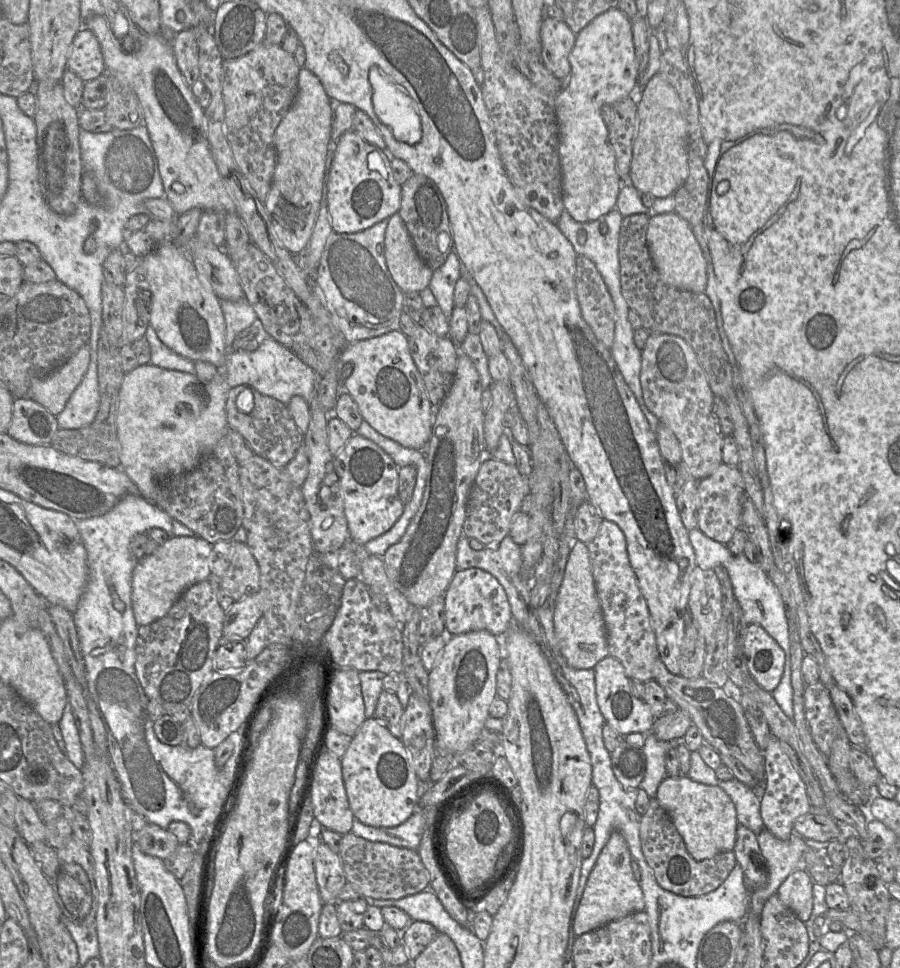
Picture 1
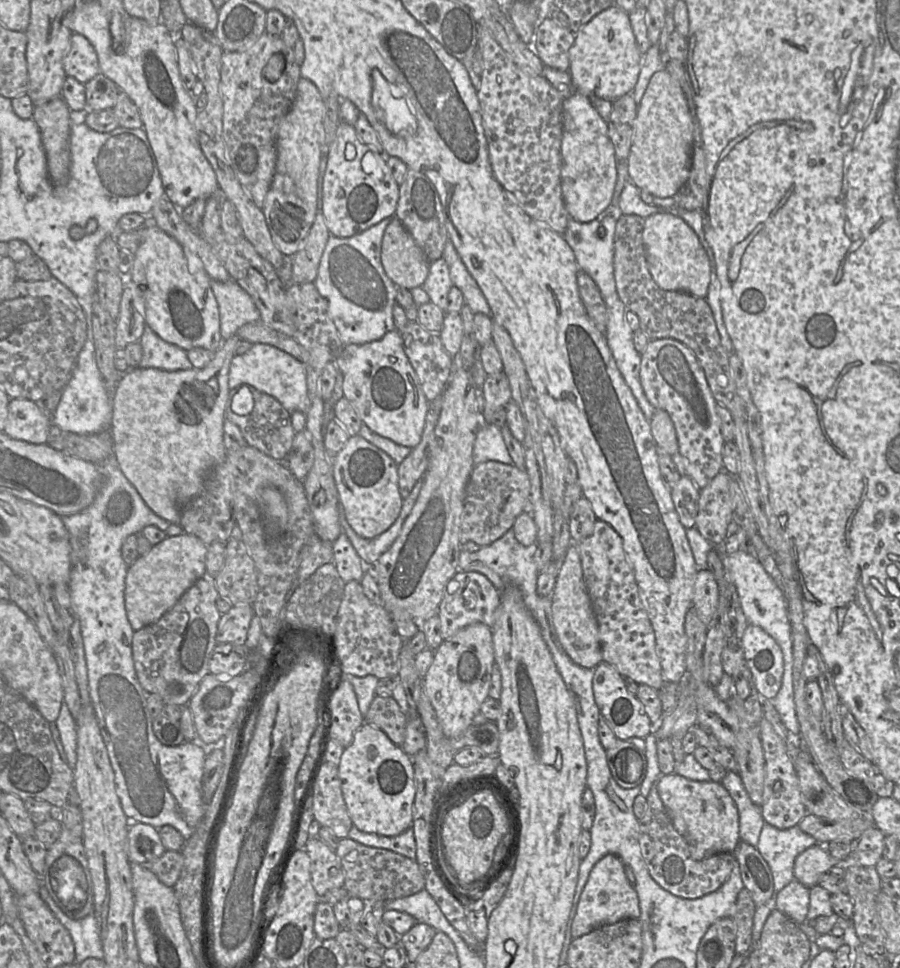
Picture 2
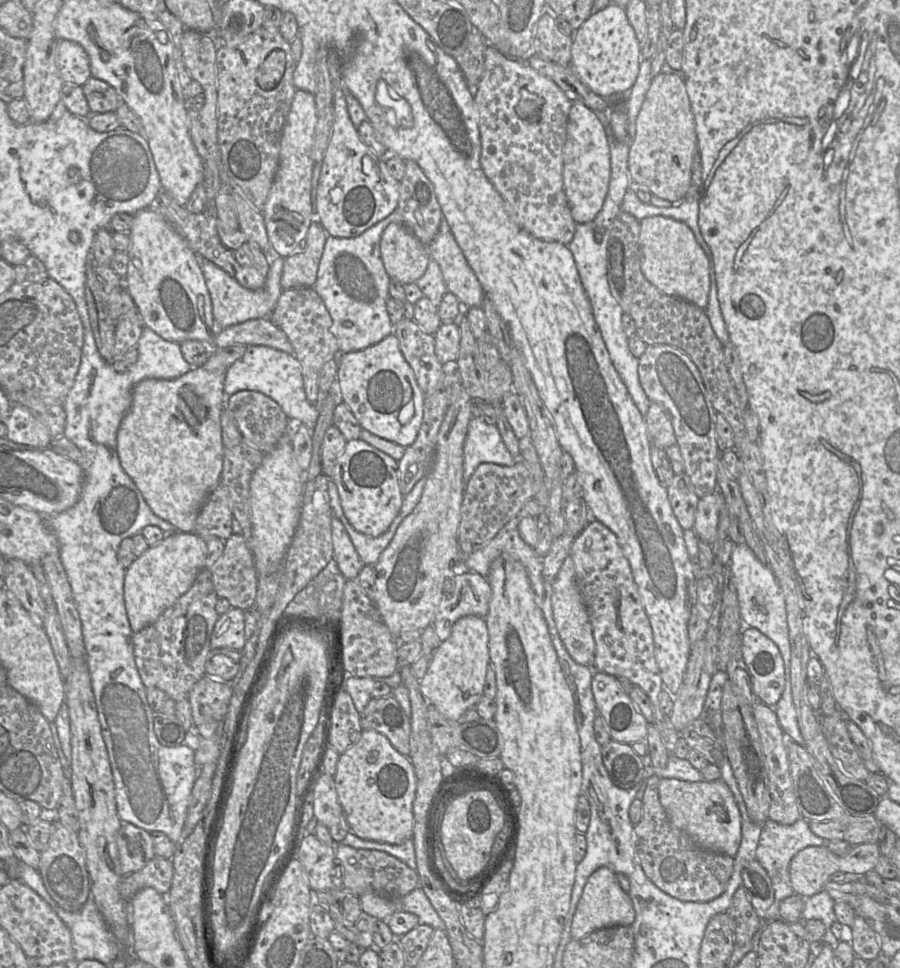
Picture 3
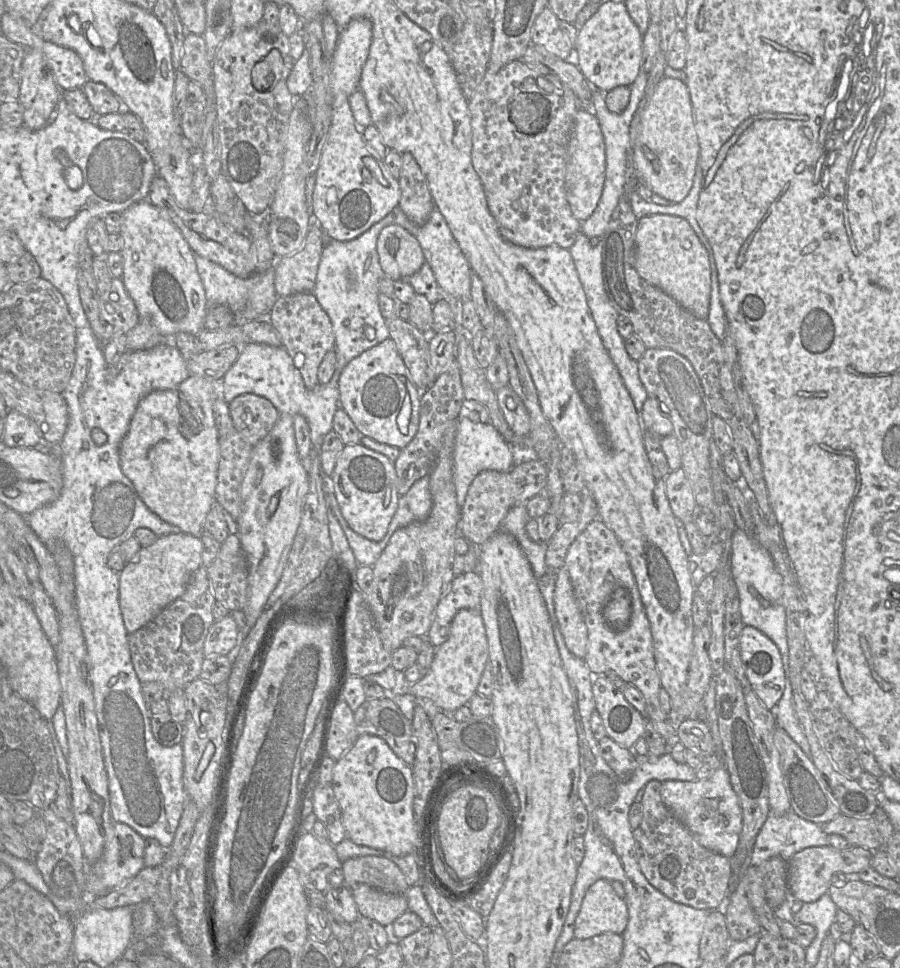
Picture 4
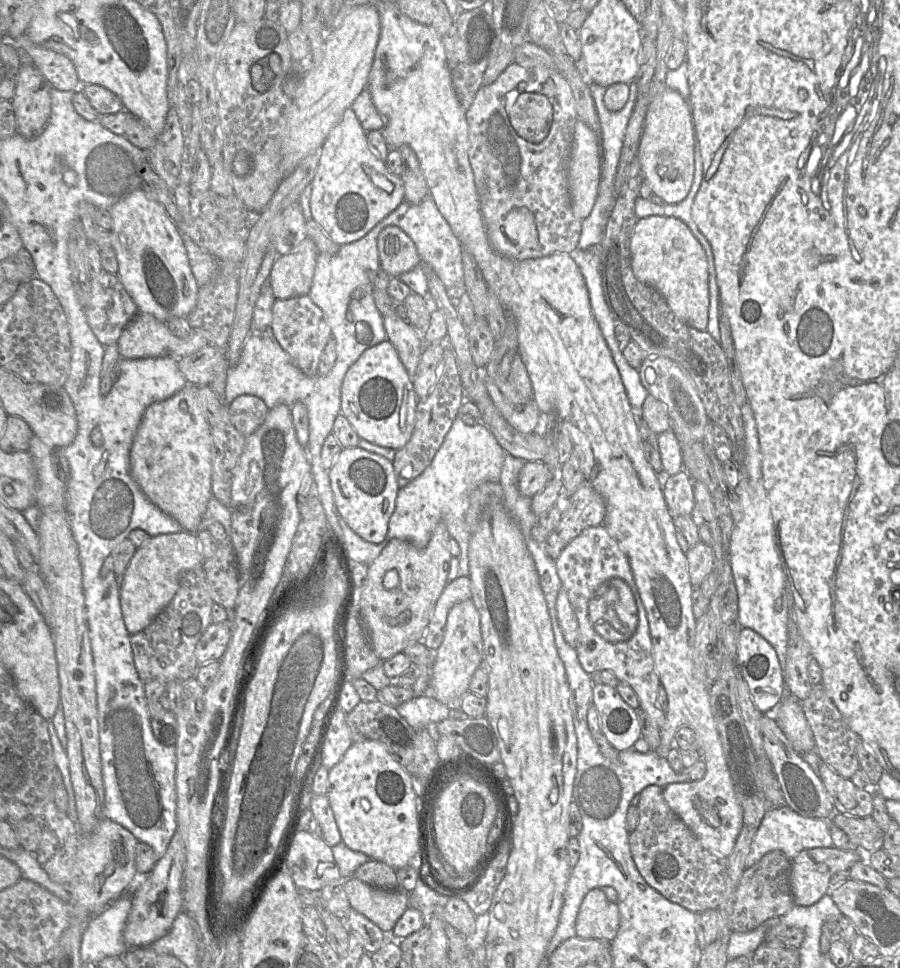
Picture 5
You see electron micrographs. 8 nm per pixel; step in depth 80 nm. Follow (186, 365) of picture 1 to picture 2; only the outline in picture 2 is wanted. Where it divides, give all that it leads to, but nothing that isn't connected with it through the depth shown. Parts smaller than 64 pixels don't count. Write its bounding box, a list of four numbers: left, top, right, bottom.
[139,326,193,371]

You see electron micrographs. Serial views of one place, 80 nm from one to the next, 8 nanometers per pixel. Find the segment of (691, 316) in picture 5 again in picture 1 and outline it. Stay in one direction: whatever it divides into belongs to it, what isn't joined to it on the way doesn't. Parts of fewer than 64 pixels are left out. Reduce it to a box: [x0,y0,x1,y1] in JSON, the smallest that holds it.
[646,212,707,292]

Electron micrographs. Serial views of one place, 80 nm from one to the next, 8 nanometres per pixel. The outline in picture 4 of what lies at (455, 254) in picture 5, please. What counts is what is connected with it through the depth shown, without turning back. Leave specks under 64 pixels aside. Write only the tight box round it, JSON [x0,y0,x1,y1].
[381,206,473,300]

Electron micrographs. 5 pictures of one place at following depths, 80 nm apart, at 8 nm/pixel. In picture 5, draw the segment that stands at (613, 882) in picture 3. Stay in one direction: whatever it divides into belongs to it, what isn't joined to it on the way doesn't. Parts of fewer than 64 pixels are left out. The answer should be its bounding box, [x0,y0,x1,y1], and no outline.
[576,888,620,941]

